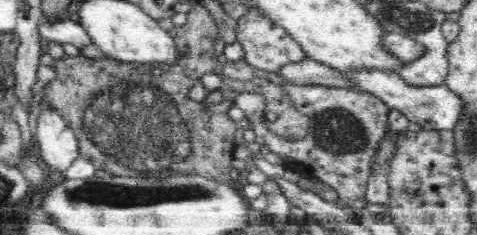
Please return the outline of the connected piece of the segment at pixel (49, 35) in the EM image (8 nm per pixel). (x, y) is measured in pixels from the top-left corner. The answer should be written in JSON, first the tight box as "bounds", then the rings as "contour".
{"bounds":[38,19,94,48],"contour":[[[70,19],[44,22],[38,27],[38,32],[44,39],[44,43],[49,41],[60,44],[71,43],[78,48],[94,44],[94,40],[90,38],[90,34],[84,29],[84,26],[80,26],[78,22]]]}

